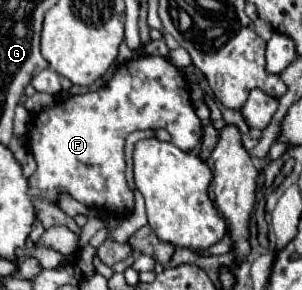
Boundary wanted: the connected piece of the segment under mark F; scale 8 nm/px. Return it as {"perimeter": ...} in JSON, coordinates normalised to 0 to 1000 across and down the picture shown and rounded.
{"perimeter":[[[470,190],[450,210],[397,224],[377,266],[331,300],[278,328],[238,328],[219,348],[192,348],[179,369],[159,369],[119,390],[113,424],[93,459],[93,507],[126,562],[119,590],[99,603],[93,638],[132,659],[132,679],[185,700],[199,666],[225,666],[238,686],[278,700],[285,714],[358,721],[371,734],[411,741],[444,721],[444,672],[417,631],[417,541],[411,486],[424,459],[457,445],[550,445],[570,466],[570,493],[603,521],[636,521],[669,472],[669,424],[642,383],[629,341],[629,300],[616,266],[589,231],[576,231],[550,197]]]}

